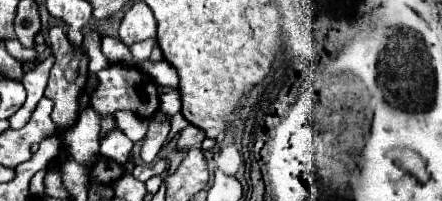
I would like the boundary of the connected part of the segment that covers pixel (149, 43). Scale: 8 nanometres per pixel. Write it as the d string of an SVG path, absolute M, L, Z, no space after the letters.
M149 38L145 42L137 42L131 46L131 54L135 56L135 60L145 60L151 56L153 48L157 46L157 38Z

